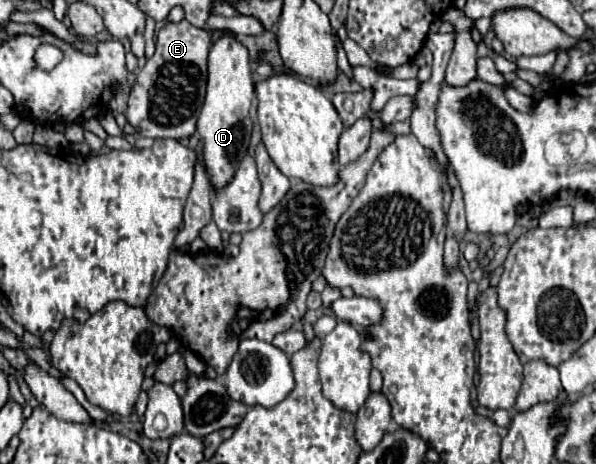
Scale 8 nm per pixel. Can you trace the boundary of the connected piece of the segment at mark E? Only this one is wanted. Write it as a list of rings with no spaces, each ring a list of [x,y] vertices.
[[[187,19],[179,23],[167,21],[159,29],[155,55],[147,59],[147,65],[137,73],[137,83],[129,95],[127,121],[139,135],[153,139],[183,139],[195,133],[205,99],[209,47],[211,37],[207,31],[187,23]]]

